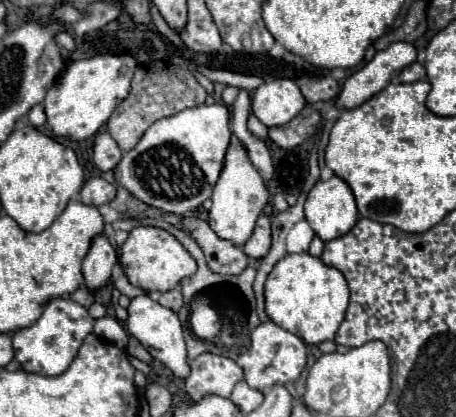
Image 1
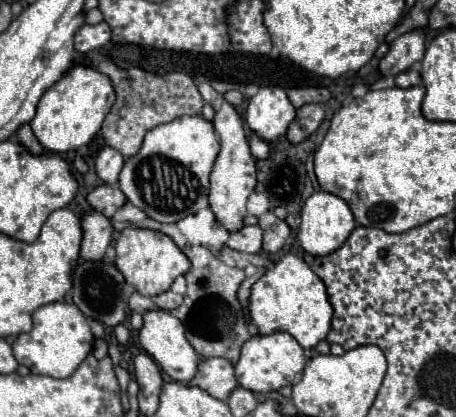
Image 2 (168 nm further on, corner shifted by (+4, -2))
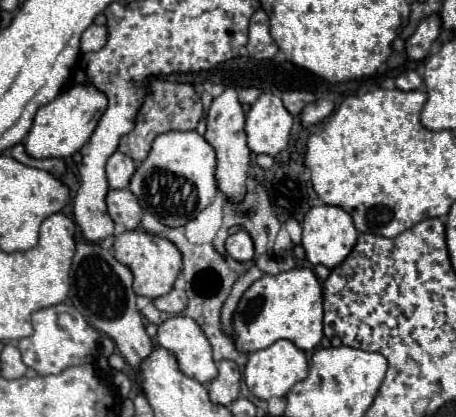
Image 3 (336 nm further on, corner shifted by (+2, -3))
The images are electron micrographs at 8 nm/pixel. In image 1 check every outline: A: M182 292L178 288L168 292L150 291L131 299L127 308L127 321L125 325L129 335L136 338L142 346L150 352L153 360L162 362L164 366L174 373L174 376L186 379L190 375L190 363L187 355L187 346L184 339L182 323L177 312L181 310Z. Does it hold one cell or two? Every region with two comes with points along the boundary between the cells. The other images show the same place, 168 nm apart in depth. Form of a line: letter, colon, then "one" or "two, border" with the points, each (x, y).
A: two, border (147, 295), (162, 305), (176, 312)

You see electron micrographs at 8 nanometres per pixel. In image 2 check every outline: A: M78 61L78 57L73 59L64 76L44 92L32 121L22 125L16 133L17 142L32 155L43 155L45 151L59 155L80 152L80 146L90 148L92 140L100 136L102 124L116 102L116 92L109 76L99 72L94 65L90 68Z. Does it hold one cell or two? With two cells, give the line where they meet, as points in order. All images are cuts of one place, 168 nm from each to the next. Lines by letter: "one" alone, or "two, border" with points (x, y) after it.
A: two, border (29, 123), (33, 135), (45, 150)

